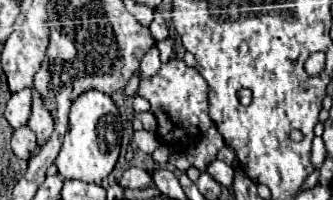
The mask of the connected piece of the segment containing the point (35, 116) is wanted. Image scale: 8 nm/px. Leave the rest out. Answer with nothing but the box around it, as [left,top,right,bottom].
[28,91,54,145]

